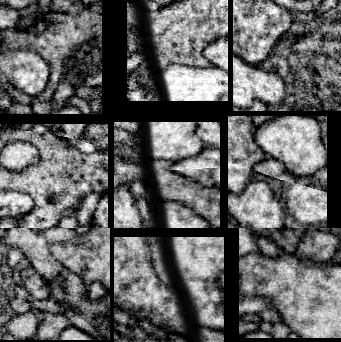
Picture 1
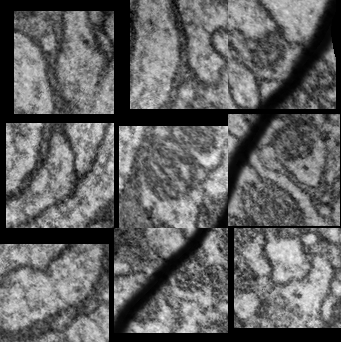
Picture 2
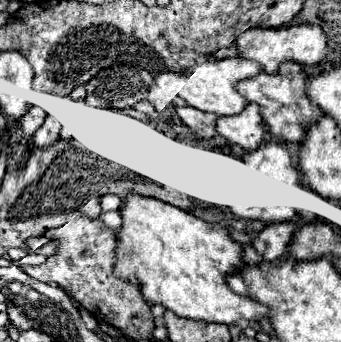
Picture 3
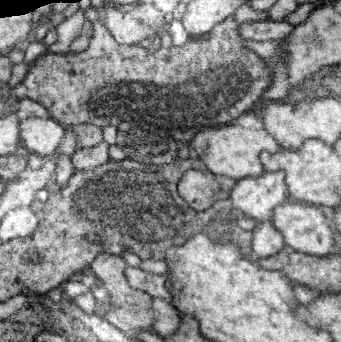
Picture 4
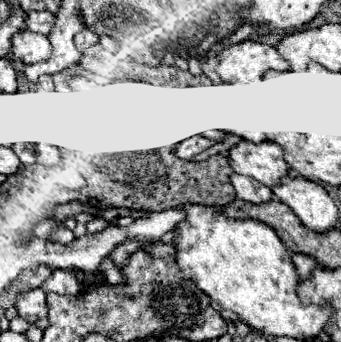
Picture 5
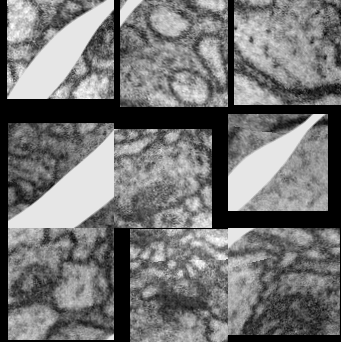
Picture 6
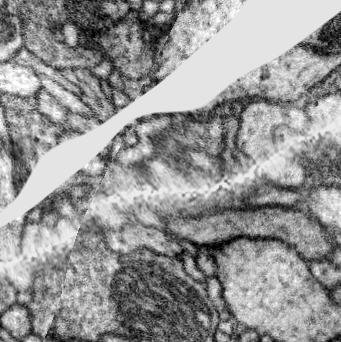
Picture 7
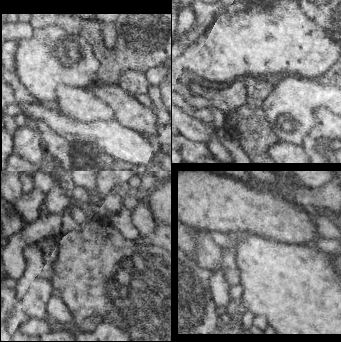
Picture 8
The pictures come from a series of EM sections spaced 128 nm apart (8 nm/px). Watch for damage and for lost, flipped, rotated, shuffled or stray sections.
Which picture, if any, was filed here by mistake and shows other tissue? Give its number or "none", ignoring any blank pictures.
2

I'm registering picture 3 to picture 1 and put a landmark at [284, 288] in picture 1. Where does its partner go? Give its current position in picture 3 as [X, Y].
[257, 291]

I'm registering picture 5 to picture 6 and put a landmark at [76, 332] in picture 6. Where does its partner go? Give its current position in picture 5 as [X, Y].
[277, 208]

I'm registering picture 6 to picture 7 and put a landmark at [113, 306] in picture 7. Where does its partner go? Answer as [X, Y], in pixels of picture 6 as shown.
[334, 327]

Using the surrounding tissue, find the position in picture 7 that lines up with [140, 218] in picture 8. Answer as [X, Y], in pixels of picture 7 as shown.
[131, 222]

